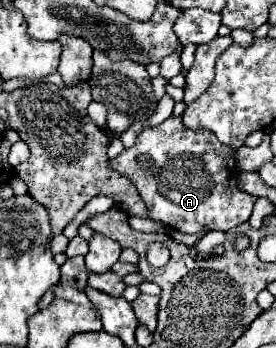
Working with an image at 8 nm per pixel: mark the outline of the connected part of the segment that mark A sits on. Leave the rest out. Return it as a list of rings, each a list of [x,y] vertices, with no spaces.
[[[171,115],[161,125],[137,133],[133,147],[109,159],[113,171],[127,177],[149,209],[149,217],[171,225],[181,233],[199,233],[203,227],[227,231],[251,217],[257,197],[239,191],[235,149],[217,141],[205,129],[189,129],[181,117]]]

